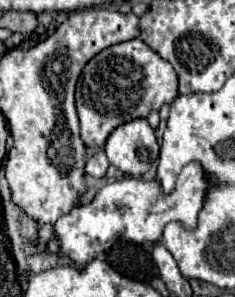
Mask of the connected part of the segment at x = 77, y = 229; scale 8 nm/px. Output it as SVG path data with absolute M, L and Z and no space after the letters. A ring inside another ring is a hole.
M188 163L176 181L176 189L170 195L162 195L156 181L124 179L108 183L90 205L78 205L68 215L56 221L54 227L42 225L38 231L38 243L46 245L54 235L60 241L60 253L68 255L78 269L82 269L98 253L106 251L114 241L124 239L132 243L156 243L162 237L162 227L168 221L182 221L186 227L196 227L198 211L206 193L208 181L198 163Z

